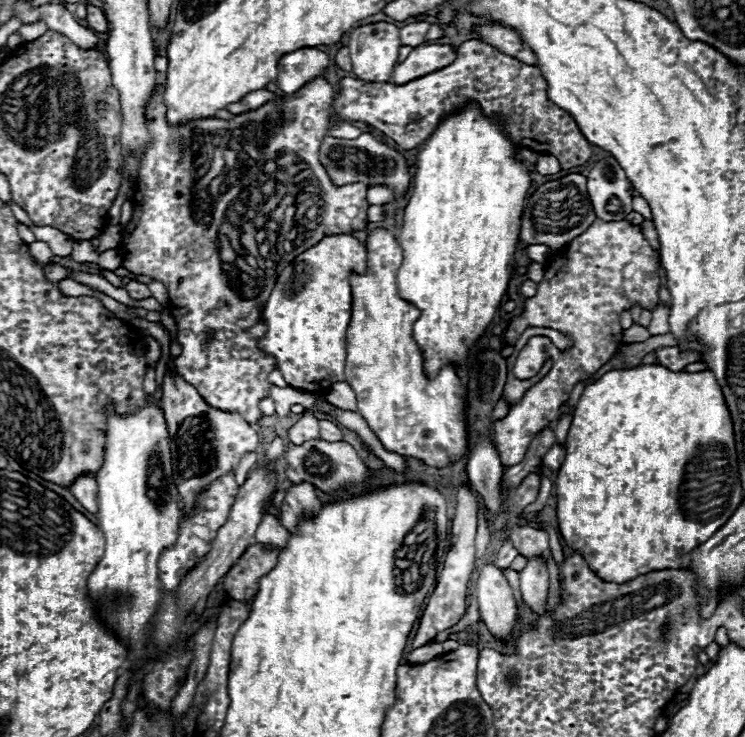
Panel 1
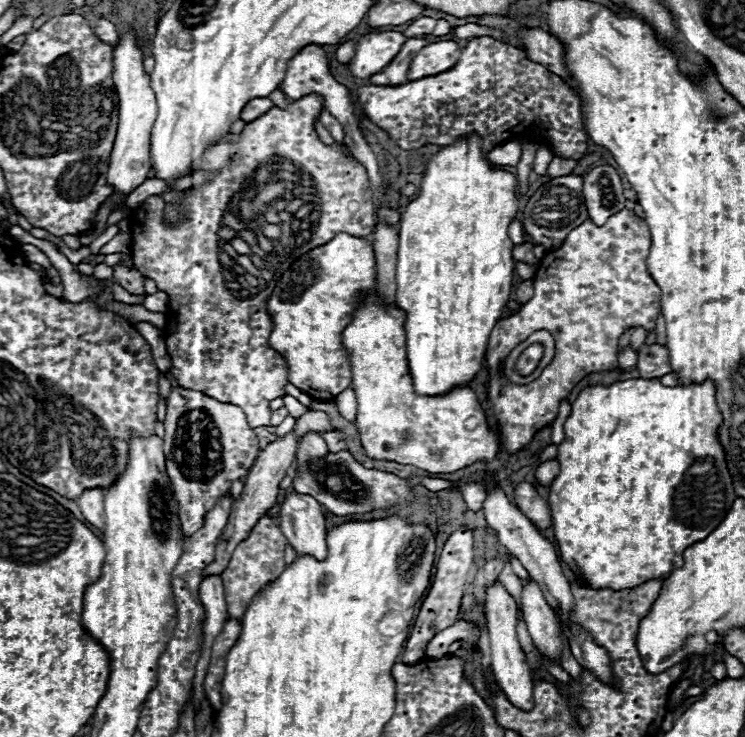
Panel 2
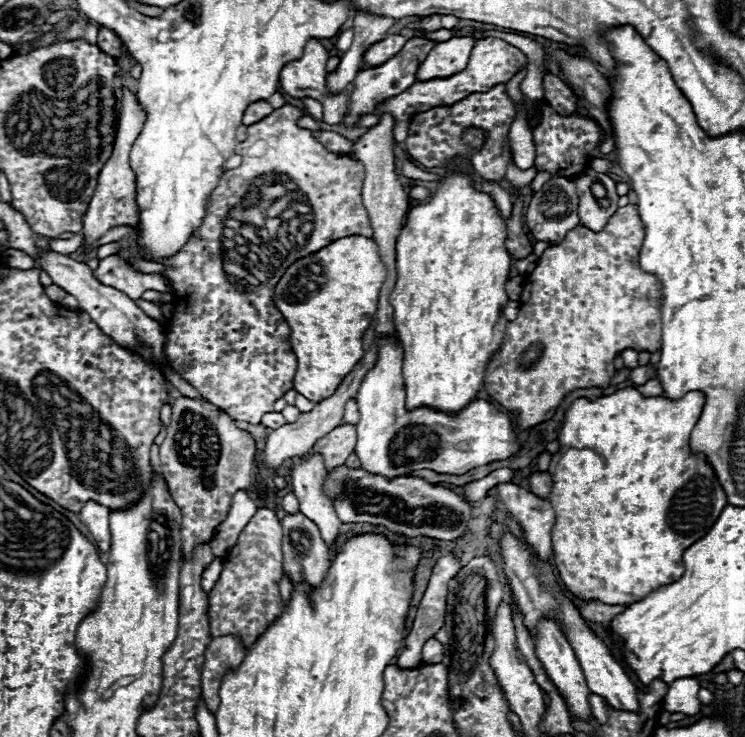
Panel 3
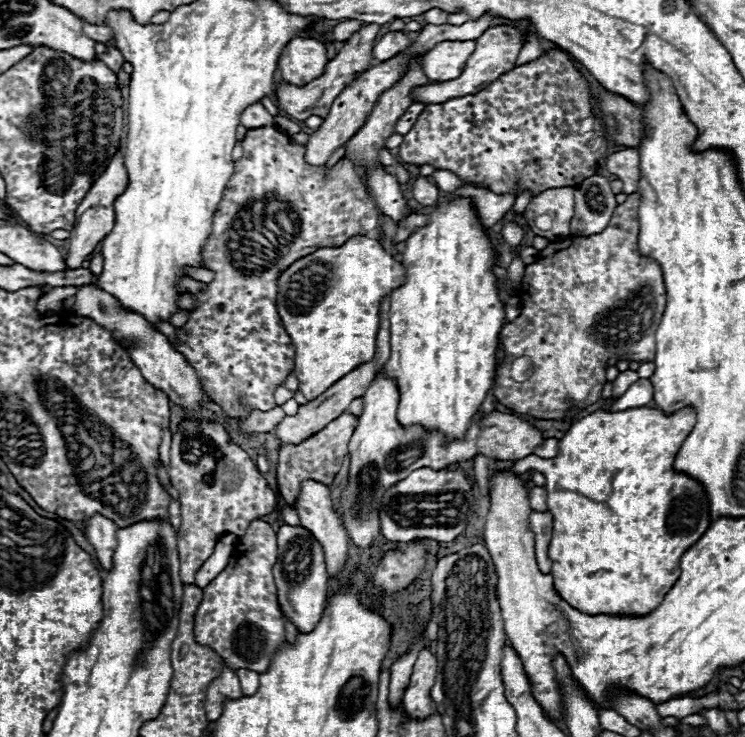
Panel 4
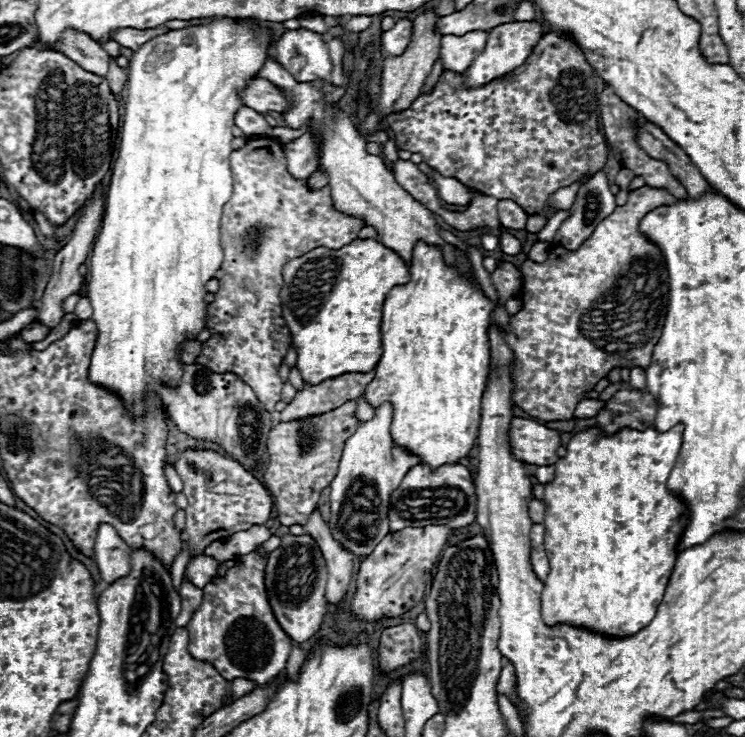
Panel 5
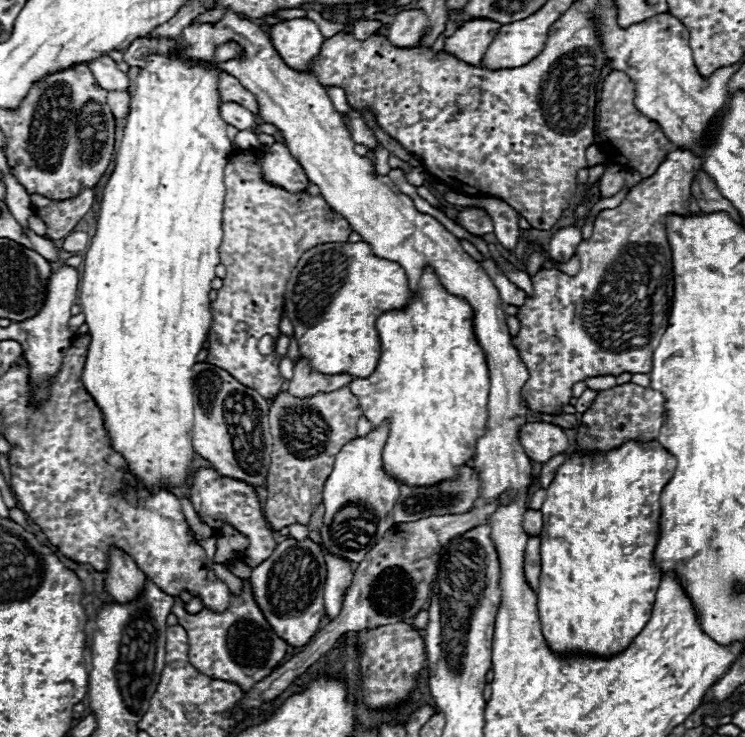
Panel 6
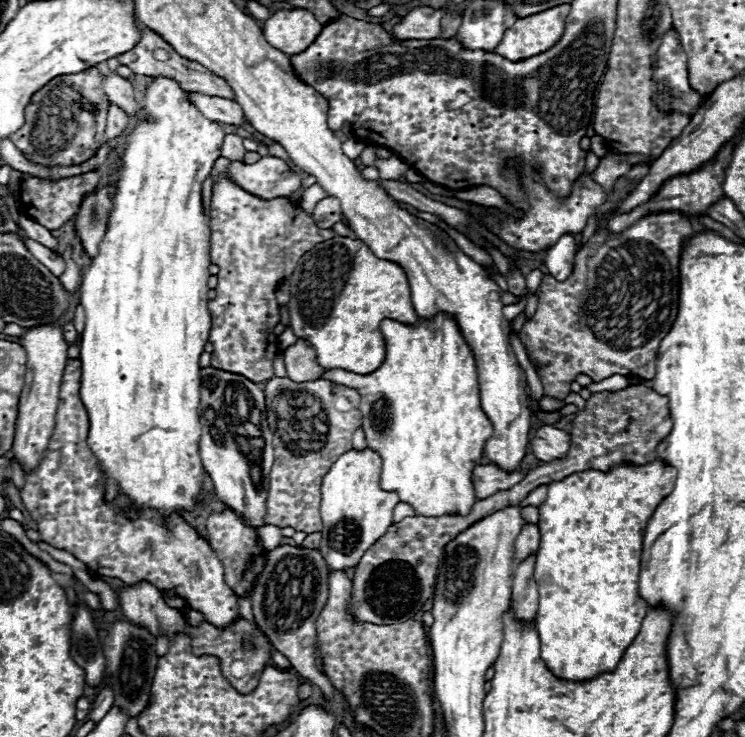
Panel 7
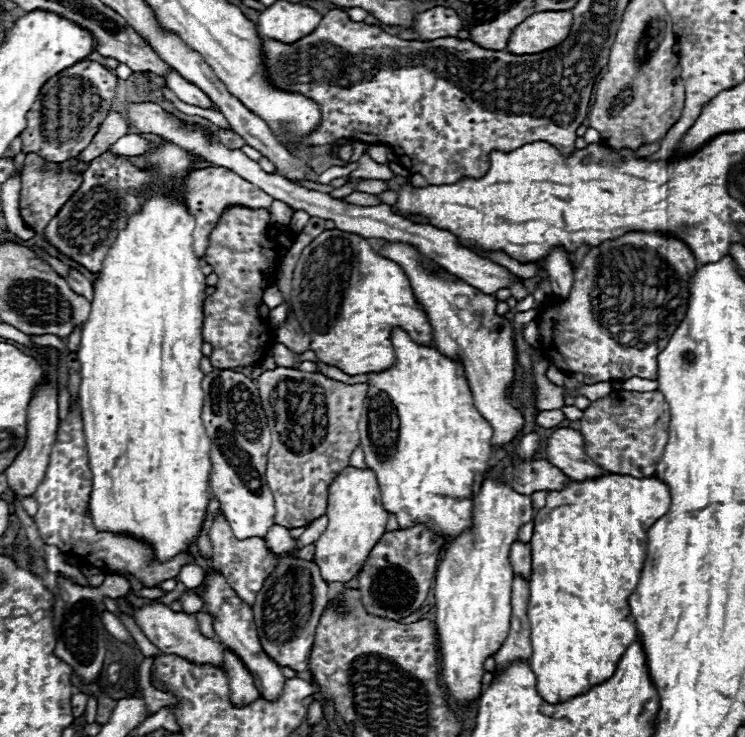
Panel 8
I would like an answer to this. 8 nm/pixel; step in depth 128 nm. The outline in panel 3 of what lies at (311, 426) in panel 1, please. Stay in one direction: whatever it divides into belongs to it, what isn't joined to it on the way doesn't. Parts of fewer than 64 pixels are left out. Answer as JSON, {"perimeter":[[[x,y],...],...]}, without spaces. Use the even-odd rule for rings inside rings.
{"perimeter":[[[320,454],[310,456],[308,460],[300,460],[290,476],[292,490],[300,502],[300,512],[310,518],[324,542],[332,546],[340,534],[342,522],[338,520],[332,502],[324,494],[324,478],[326,478],[326,468],[324,468],[324,458]]]}

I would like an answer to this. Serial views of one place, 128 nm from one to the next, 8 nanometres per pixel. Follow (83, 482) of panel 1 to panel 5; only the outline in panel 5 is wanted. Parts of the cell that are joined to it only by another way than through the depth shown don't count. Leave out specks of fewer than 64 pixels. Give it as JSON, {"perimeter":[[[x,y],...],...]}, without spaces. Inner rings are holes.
{"perimeter":[[[100,524],[96,530],[94,560],[98,564],[102,580],[108,584],[130,572],[128,546],[110,524]]]}

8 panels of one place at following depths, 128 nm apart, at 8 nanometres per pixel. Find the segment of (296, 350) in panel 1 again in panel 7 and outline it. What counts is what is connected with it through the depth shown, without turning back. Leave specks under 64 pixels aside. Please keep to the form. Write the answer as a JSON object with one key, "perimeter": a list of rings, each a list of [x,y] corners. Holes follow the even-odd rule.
{"perimeter":[[[334,236],[308,250],[290,282],[290,326],[298,338],[308,340],[324,370],[342,368],[354,374],[370,374],[384,362],[386,344],[380,322],[392,318],[416,324],[418,316],[410,300],[410,286],[404,270],[390,260],[380,260],[372,250],[354,238]]]}

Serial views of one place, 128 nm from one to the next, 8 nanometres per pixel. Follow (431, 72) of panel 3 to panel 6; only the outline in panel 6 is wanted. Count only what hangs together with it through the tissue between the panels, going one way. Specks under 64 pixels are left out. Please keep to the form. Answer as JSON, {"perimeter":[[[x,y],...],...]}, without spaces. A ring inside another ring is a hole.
{"perimeter":[[[470,20],[444,40],[444,50],[454,58],[476,66],[484,58],[500,26],[502,24],[492,20]]]}

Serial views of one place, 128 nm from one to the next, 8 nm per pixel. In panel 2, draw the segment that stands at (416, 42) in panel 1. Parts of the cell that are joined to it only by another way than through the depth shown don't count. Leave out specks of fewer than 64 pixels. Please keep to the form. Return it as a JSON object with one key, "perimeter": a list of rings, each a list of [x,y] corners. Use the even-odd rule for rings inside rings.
{"perimeter":[[[418,18],[414,20],[406,30],[404,30],[404,36],[406,38],[414,38],[414,36],[424,36],[424,34],[430,34],[436,26],[436,20],[434,18]]]}

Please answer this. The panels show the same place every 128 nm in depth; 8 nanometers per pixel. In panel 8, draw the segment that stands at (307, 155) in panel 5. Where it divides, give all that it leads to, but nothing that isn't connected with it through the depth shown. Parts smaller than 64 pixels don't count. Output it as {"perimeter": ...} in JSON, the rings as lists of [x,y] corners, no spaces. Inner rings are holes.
{"perimeter":[[[210,166],[210,168],[202,168],[202,170],[194,170],[190,174],[190,178],[186,180],[184,188],[182,188],[184,200],[188,204],[190,214],[196,218],[196,228],[194,228],[194,252],[198,258],[204,258],[204,252],[208,248],[208,236],[212,232],[212,228],[218,224],[222,212],[228,206],[234,204],[242,204],[248,208],[270,208],[270,204],[274,202],[272,196],[266,196],[266,192],[262,192],[258,186],[250,184],[248,180],[242,180],[242,176],[238,176],[236,172],[230,172],[228,168],[222,166]]]}

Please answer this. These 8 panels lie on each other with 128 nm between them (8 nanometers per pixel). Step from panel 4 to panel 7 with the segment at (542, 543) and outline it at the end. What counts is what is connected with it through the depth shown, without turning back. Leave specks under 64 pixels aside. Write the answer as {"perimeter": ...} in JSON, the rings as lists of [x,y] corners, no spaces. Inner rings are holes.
{"perimeter":[[[528,556],[514,568],[514,612],[522,620],[532,620],[538,610],[538,584],[534,582],[536,556]]]}

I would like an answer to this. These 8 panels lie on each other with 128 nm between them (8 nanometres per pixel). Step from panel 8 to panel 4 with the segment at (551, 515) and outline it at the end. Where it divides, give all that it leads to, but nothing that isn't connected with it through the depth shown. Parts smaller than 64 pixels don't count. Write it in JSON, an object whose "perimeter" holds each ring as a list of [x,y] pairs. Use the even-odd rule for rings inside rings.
{"perimeter":[[[638,406],[638,408],[628,408],[622,412],[608,412],[608,410],[596,410],[584,418],[580,418],[578,422],[574,422],[568,432],[564,434],[564,438],[558,442],[558,456],[554,458],[538,458],[534,454],[516,460],[512,470],[522,470],[522,466],[526,470],[540,470],[546,476],[546,492],[548,492],[548,510],[554,516],[554,532],[552,532],[552,540],[548,546],[548,556],[552,560],[552,578],[554,578],[554,590],[562,596],[564,602],[568,602],[572,608],[584,612],[584,614],[648,614],[652,612],[666,596],[666,592],[674,586],[674,582],[680,578],[680,558],[682,554],[708,530],[710,526],[710,500],[708,494],[704,490],[704,486],[694,480],[688,474],[676,472],[674,470],[674,458],[682,446],[682,442],[686,440],[686,436],[692,432],[696,424],[696,412],[692,406],[686,406],[674,414],[664,414],[660,408],[650,408],[650,406]],[[694,498],[700,498],[700,512],[692,514],[690,504]]]}

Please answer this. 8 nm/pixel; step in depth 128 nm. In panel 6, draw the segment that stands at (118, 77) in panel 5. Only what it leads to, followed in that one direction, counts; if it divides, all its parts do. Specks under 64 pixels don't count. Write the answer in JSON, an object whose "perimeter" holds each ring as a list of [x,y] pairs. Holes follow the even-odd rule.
{"perimeter":[[[126,90],[122,92],[108,92],[108,104],[110,104],[110,110],[114,114],[116,120],[122,120],[128,112],[128,106],[130,106],[130,94]]]}

